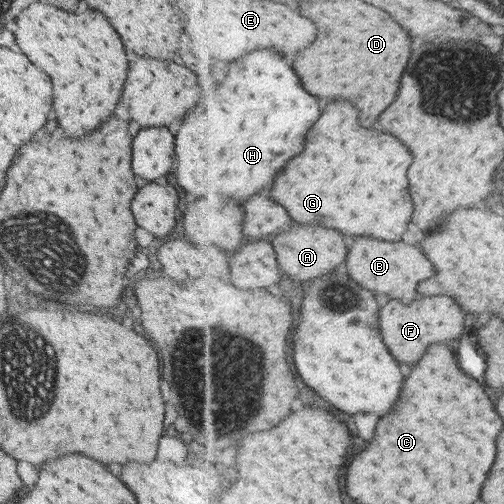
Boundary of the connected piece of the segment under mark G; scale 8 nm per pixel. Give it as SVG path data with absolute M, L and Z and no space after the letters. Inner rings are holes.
M334 102L326 108L320 126L308 136L308 150L292 160L292 166L280 178L274 200L285 206L300 224L322 224L354 236L376 236L380 240L400 242L414 216L414 198L410 194L408 172L414 164L412 150L396 136L370 132L360 124L360 110L352 102Z

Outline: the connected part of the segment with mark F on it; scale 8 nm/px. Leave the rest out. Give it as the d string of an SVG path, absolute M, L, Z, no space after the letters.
M452 296L419 297L412 304L404 304L397 298L389 298L380 311L380 324L384 342L388 344L396 360L416 366L432 344L450 343L456 338L463 337L466 332L466 312Z

